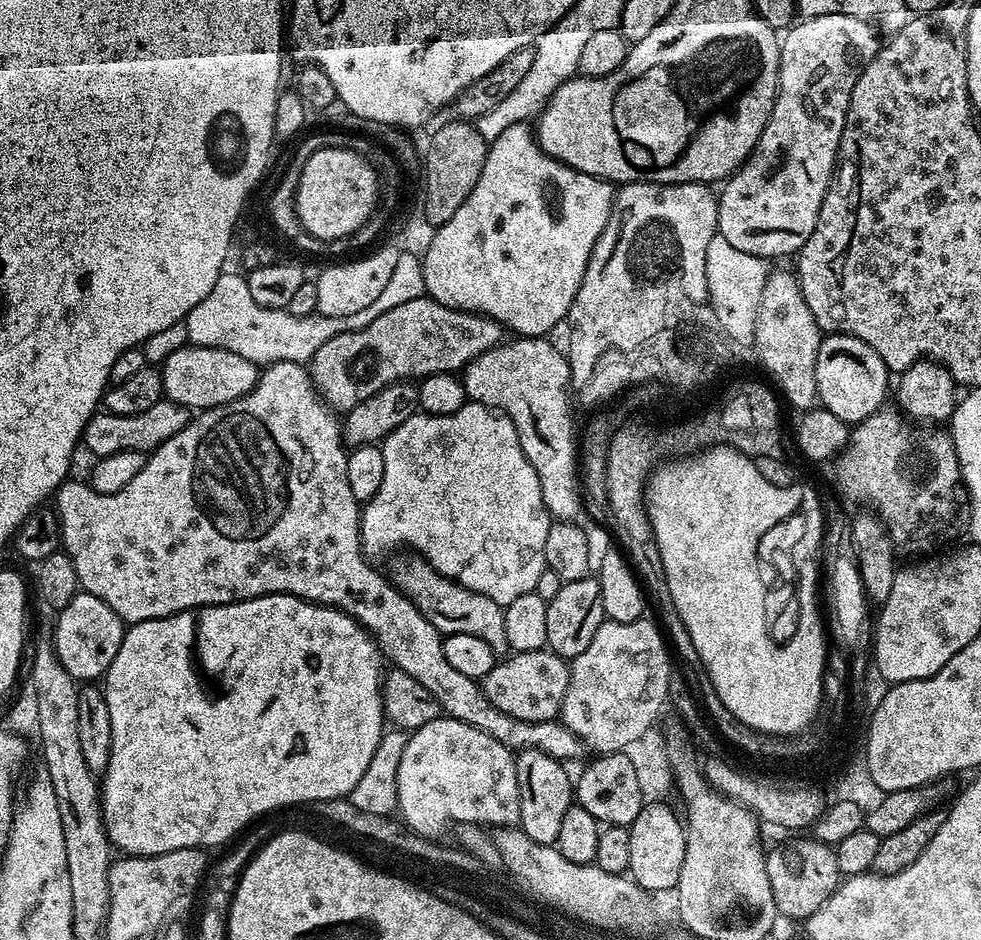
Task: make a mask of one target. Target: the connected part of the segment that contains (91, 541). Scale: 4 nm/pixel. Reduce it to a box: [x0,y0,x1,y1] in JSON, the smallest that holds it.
[54,362,586,762]

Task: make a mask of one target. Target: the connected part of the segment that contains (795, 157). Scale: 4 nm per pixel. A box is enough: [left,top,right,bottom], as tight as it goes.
[716,14,882,258]

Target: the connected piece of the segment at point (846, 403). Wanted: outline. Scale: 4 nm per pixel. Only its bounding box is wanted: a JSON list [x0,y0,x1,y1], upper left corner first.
[816,332,890,426]

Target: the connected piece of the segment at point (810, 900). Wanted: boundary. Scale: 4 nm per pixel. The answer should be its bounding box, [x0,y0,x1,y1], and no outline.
[766,838,842,921]

